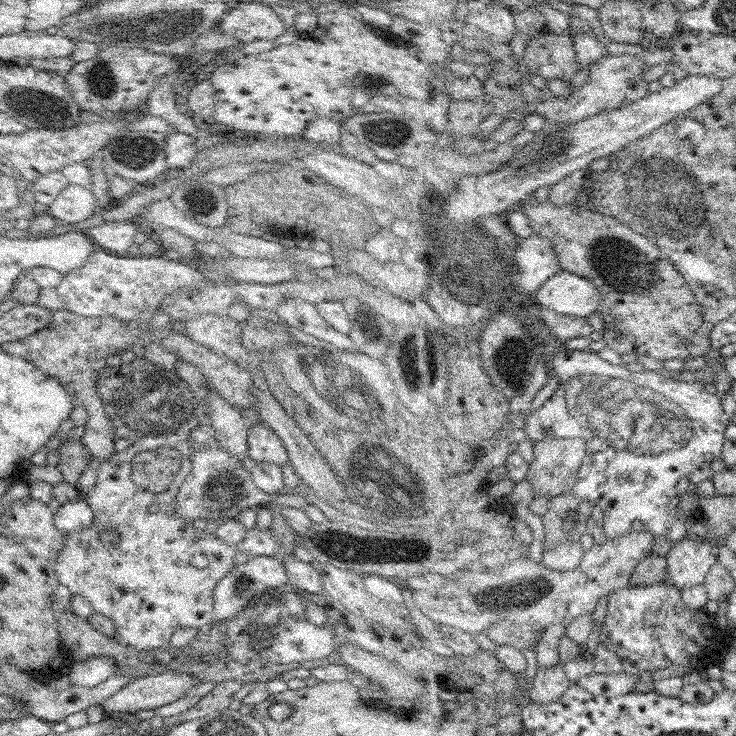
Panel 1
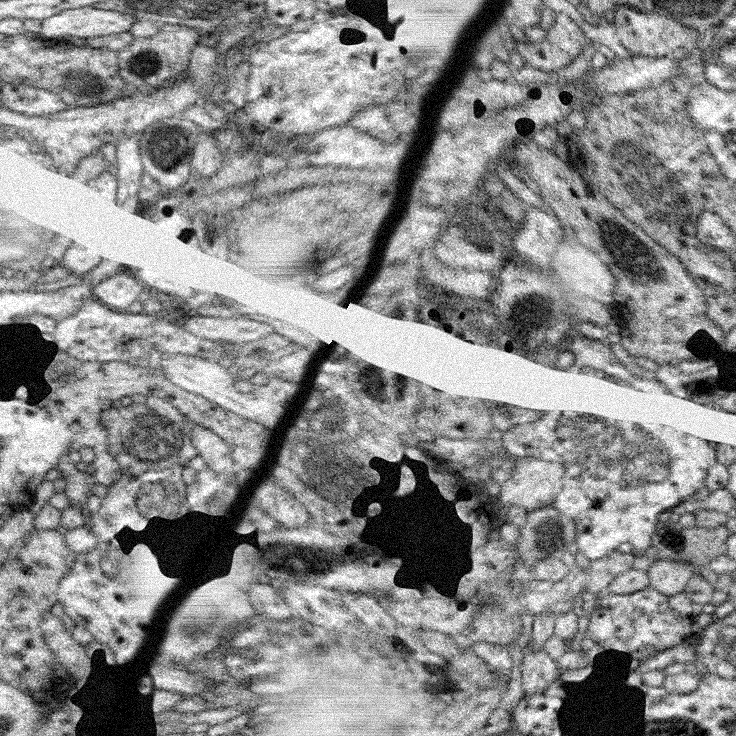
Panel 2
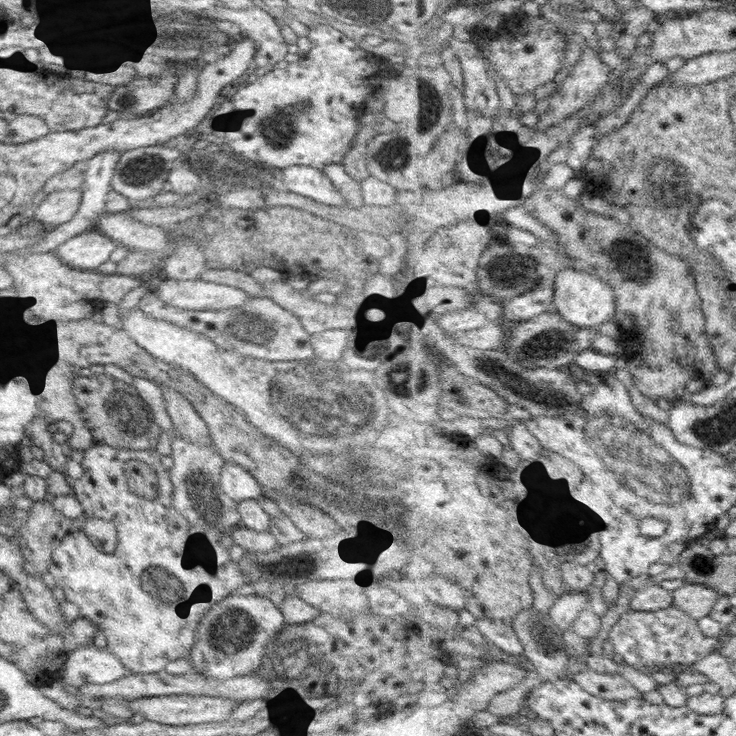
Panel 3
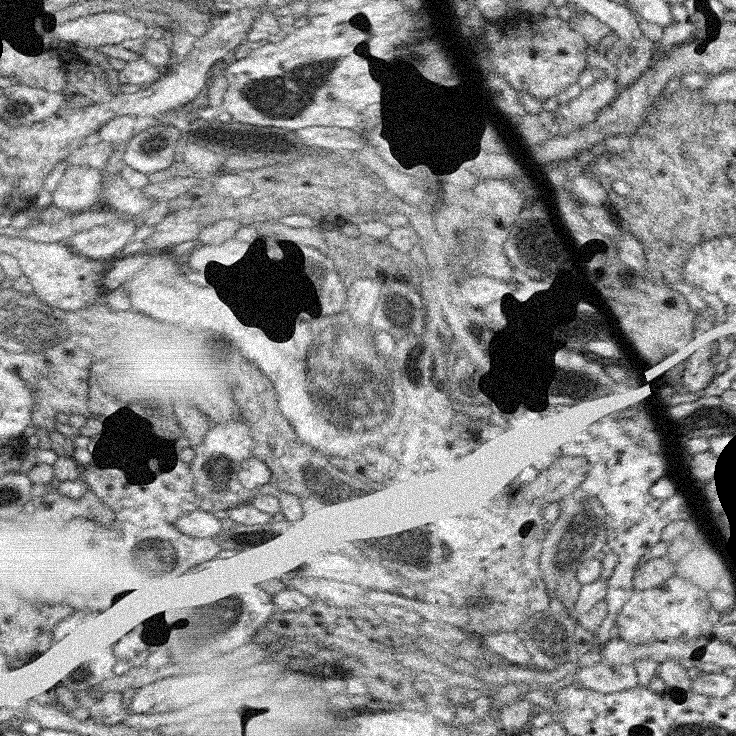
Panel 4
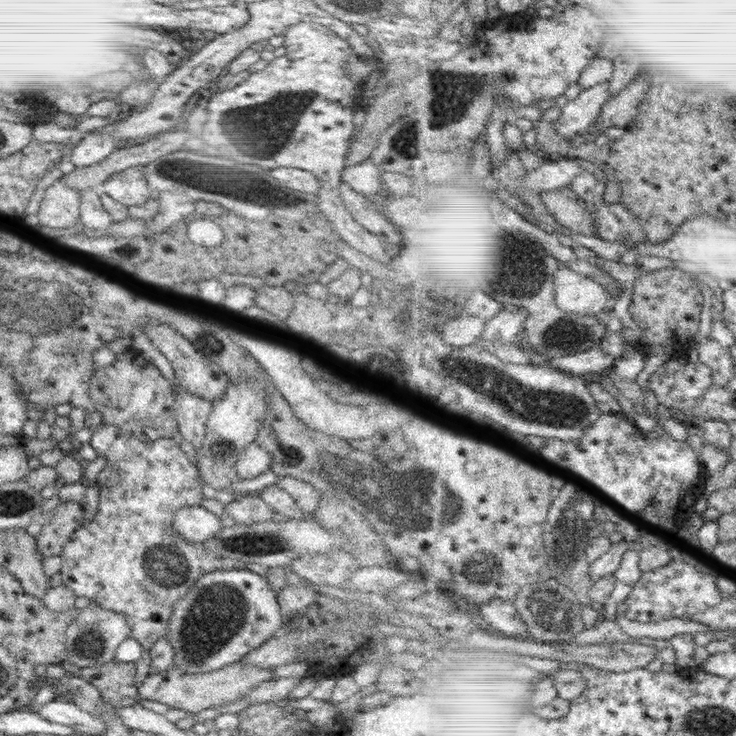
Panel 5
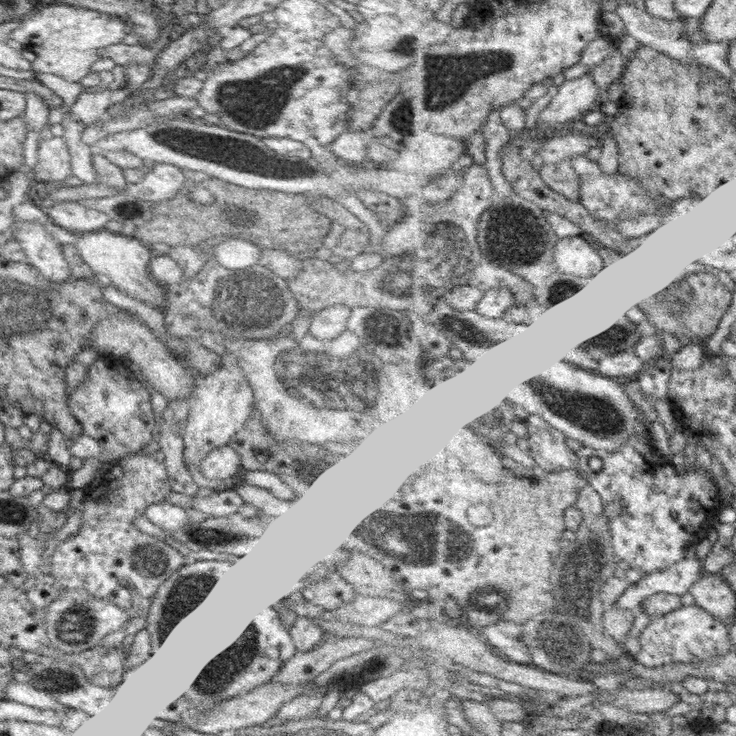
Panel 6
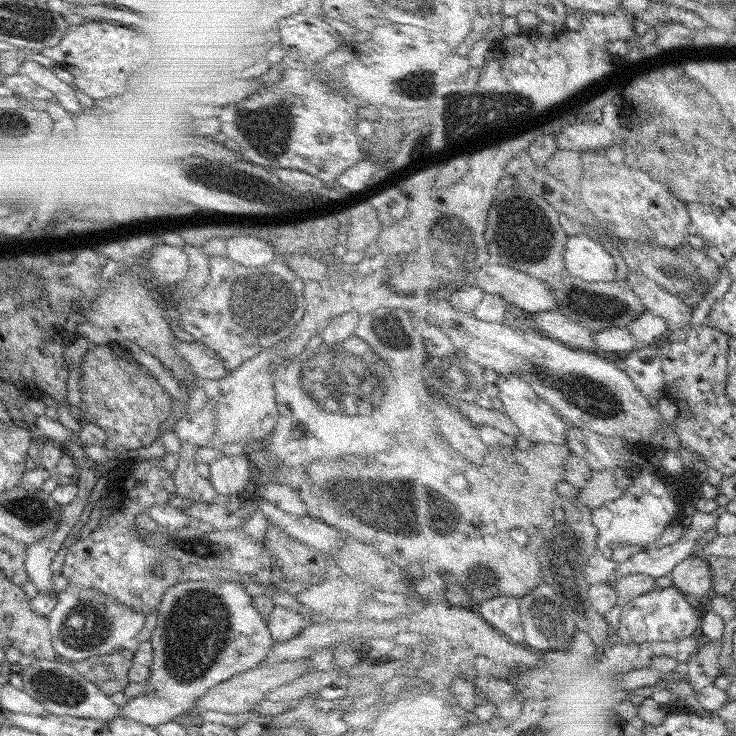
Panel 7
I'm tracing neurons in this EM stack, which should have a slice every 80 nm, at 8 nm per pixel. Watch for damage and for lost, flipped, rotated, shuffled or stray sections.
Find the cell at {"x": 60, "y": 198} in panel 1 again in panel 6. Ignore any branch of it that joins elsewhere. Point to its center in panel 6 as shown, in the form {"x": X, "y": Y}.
{"x": 54, "y": 167}

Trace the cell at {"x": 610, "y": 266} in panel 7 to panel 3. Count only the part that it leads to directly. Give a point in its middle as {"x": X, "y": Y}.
{"x": 586, "y": 301}

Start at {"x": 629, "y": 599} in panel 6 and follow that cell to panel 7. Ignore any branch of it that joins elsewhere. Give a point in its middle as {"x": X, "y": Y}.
{"x": 659, "y": 563}

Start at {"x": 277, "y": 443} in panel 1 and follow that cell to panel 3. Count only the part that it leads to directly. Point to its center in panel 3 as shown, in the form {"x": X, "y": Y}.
{"x": 236, "y": 484}

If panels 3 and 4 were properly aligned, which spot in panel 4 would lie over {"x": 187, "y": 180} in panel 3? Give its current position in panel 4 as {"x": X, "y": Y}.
{"x": 199, "y": 150}

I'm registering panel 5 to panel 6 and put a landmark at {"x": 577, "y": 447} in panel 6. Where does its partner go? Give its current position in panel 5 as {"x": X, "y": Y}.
{"x": 549, "y": 446}

